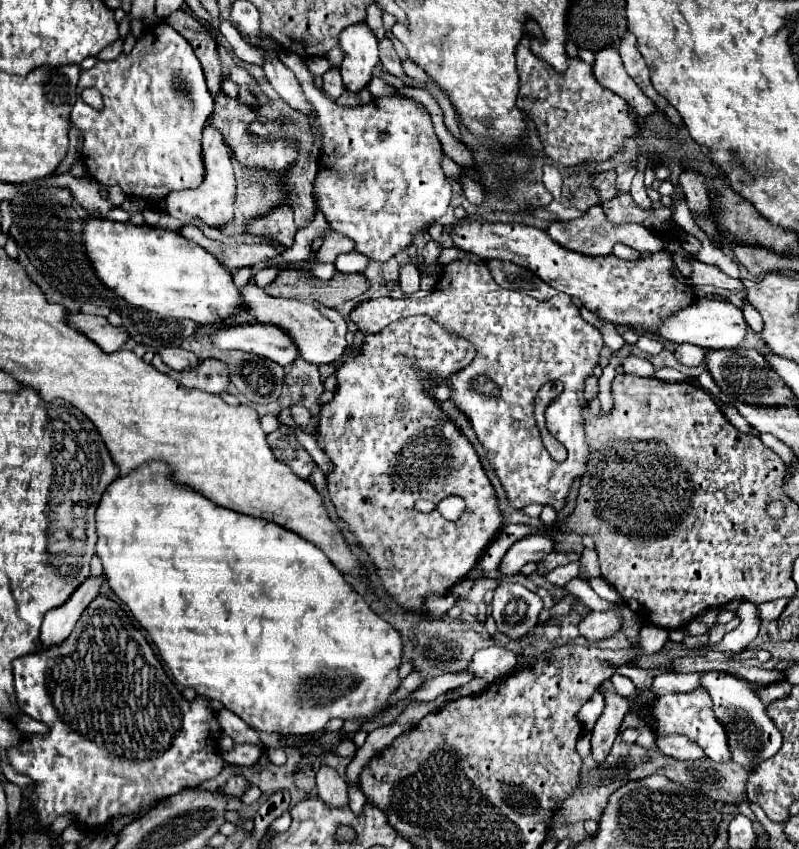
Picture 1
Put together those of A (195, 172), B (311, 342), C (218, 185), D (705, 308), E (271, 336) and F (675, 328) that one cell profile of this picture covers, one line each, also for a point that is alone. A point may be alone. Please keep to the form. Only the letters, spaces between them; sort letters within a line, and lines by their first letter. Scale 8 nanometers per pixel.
A
B
C
D F
E

